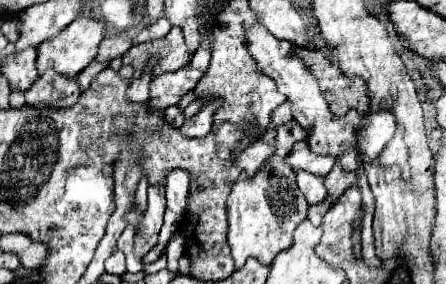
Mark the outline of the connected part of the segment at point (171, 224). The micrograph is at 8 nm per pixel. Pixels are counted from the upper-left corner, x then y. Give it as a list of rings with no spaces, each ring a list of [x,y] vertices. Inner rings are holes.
[[[173,168],[171,172],[167,172],[165,176],[165,190],[167,190],[167,210],[165,210],[165,222],[163,222],[163,228],[159,232],[159,242],[157,246],[153,246],[153,250],[149,250],[143,260],[143,264],[151,264],[155,262],[169,238],[177,232],[179,228],[179,222],[183,220],[185,216],[185,210],[187,210],[187,188],[189,188],[189,172],[183,170],[183,168]]]

